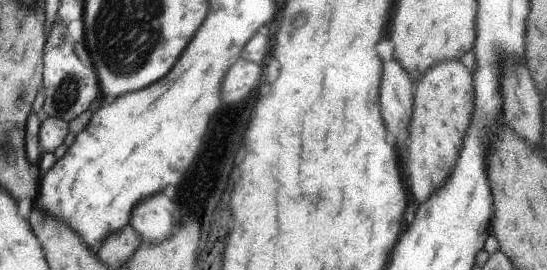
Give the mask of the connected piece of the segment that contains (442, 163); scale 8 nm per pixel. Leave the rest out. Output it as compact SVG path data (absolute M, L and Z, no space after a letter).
M459 60L433 63L414 82L413 108L407 127L403 162L413 203L418 204L434 193L450 175L470 121L472 76Z

